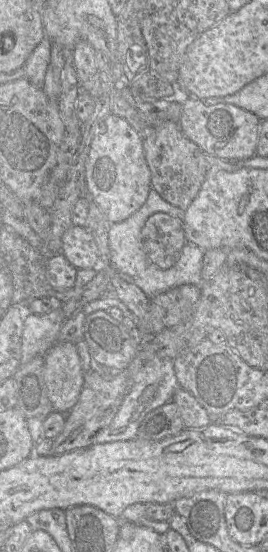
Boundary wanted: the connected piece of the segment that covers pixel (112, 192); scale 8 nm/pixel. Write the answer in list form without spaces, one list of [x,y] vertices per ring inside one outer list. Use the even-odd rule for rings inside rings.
[[[110,113],[95,133],[85,165],[86,195],[97,204],[110,224],[121,222],[139,210],[151,190],[143,137],[125,119]]]

